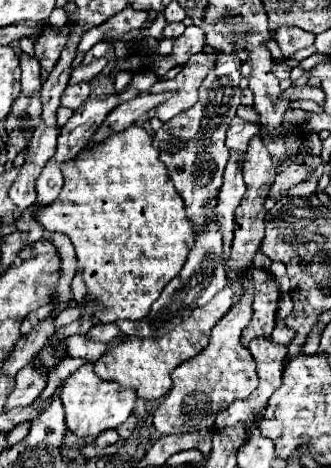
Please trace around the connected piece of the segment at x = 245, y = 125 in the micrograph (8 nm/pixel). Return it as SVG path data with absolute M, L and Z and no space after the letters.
M234 116L234 120L230 122L228 126L228 134L226 134L226 146L230 150L238 150L238 152L246 152L248 150L248 144L254 136L260 134L260 128L258 124L252 124L252 122L246 122L238 116Z

